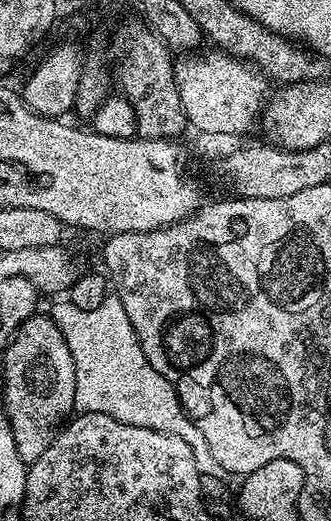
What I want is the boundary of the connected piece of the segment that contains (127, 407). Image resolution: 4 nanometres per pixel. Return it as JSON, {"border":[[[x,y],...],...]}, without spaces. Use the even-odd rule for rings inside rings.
{"border":[[[107,296],[100,308],[92,308],[92,312],[87,314],[68,300],[55,302],[58,303],[48,310],[49,317],[60,328],[68,344],[68,352],[72,352],[72,360],[76,364],[74,410],[84,414],[104,412],[124,424],[136,424],[140,428],[180,436],[188,440],[188,448],[192,448],[198,469],[203,474],[227,480],[226,470],[220,468],[220,463],[213,458],[208,440],[204,440],[200,428],[196,428],[194,421],[186,414],[174,386],[160,376],[152,364],[148,364],[140,348],[140,340],[132,328],[132,320],[128,320],[128,312],[124,312],[120,299]]]}

